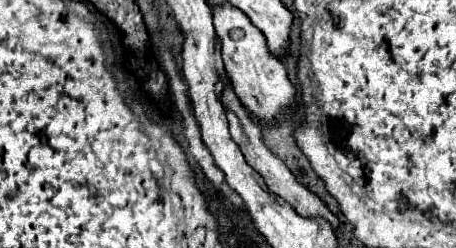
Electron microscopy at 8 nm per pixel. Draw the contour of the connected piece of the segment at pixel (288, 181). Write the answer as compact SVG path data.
M227 83L227 87L223 89L223 107L225 107L227 119L229 119L229 129L231 129L233 139L239 141L239 147L241 147L241 151L243 151L247 163L249 163L255 171L259 171L259 173L263 175L267 187L269 187L275 195L279 195L279 197L283 197L287 203L291 203L291 207L295 207L295 211L297 211L299 215L305 215L307 219L323 217L323 219L327 219L327 221L331 223L333 229L337 229L337 227L339 227L337 215L333 215L331 209L329 209L329 207L327 207L315 193L311 193L303 183L299 183L299 181L295 179L295 175L289 171L289 167L287 167L287 165L285 165L285 163L283 163L283 161L281 161L281 159L279 159L267 145L265 145L257 121L249 117L247 109L245 109L243 103L239 101L239 97L235 95L231 83Z

